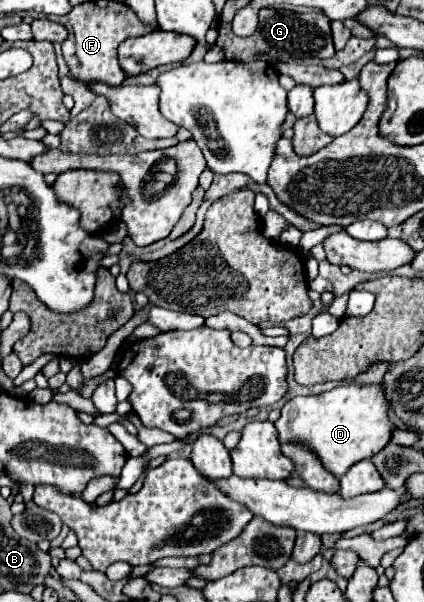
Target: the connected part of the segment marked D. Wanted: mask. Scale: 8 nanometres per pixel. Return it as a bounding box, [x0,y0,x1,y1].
[275,385,397,477]

